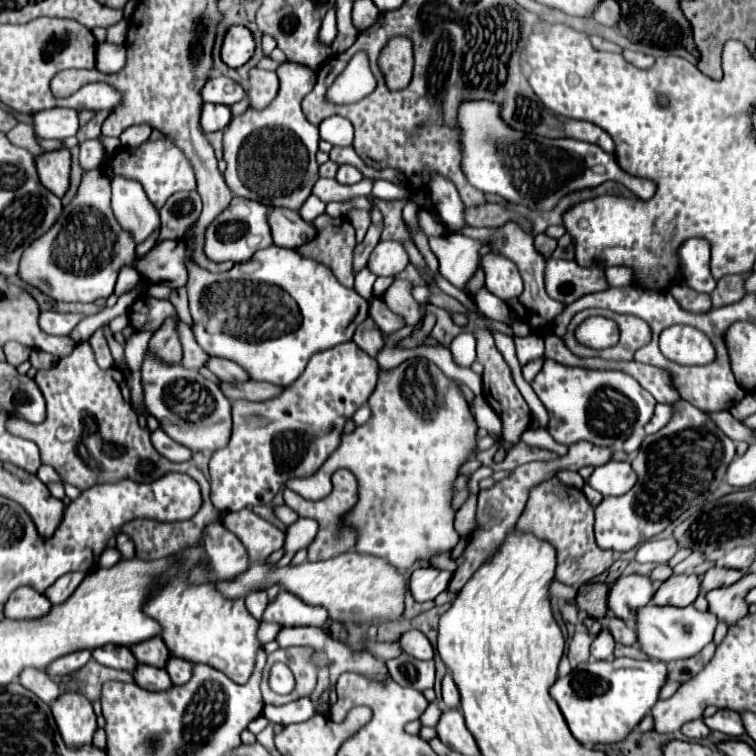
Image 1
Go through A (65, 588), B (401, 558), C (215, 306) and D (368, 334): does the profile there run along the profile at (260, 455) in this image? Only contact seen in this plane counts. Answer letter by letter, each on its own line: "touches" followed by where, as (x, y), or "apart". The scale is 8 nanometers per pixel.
A: apart
B: touches (320, 467)
C: touches (311, 357)
D: touches (362, 349)

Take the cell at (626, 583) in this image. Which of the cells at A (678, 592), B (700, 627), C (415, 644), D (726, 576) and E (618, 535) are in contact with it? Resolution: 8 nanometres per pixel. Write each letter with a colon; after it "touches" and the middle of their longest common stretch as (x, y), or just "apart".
A: touches (653, 594)
B: touches (638, 609)
C: apart
D: apart
E: apart

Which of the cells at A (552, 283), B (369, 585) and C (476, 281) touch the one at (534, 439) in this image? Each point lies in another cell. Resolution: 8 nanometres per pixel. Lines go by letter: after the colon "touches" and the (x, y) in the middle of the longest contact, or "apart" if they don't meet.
A: apart
B: apart
C: apart

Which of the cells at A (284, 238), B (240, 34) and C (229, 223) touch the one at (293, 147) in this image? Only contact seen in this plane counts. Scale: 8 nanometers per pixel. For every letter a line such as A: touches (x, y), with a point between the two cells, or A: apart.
A: touches (284, 208)
B: apart
C: touches (252, 200)

